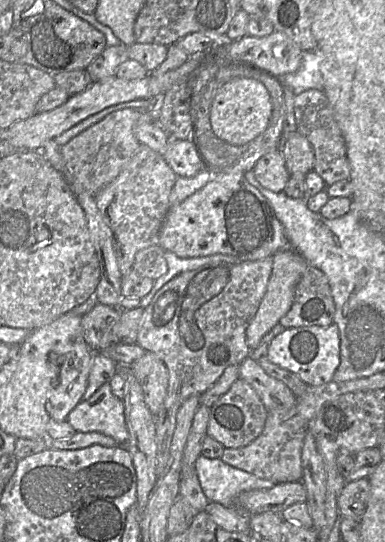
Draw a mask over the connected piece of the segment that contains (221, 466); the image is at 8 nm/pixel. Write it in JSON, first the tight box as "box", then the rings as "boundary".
{"box":[194,455,275,517],"boundary":[[[200,455],[194,468],[202,491],[209,502],[217,502],[249,517],[252,514],[238,510],[238,496],[245,491],[268,489],[275,485],[269,480],[228,465],[221,458],[207,458]]]}

